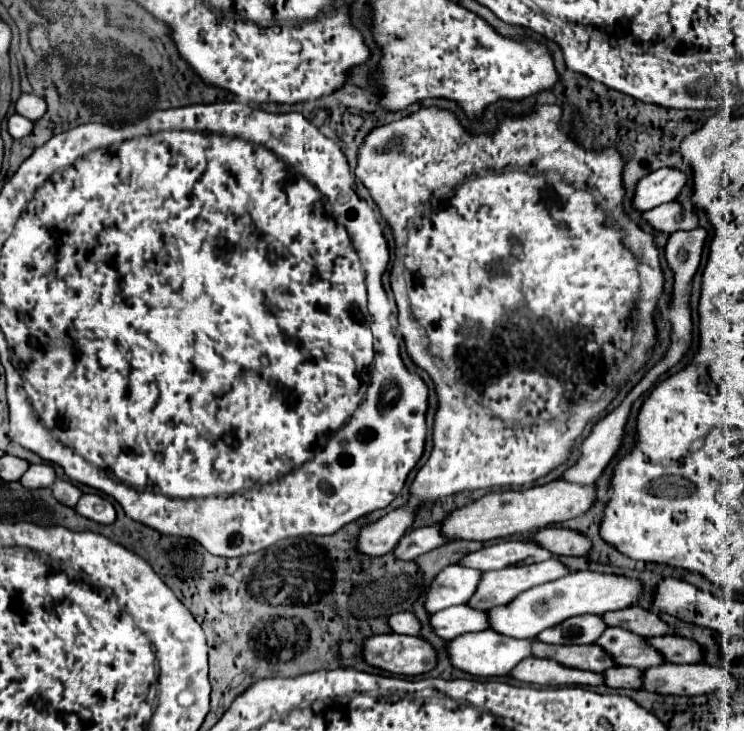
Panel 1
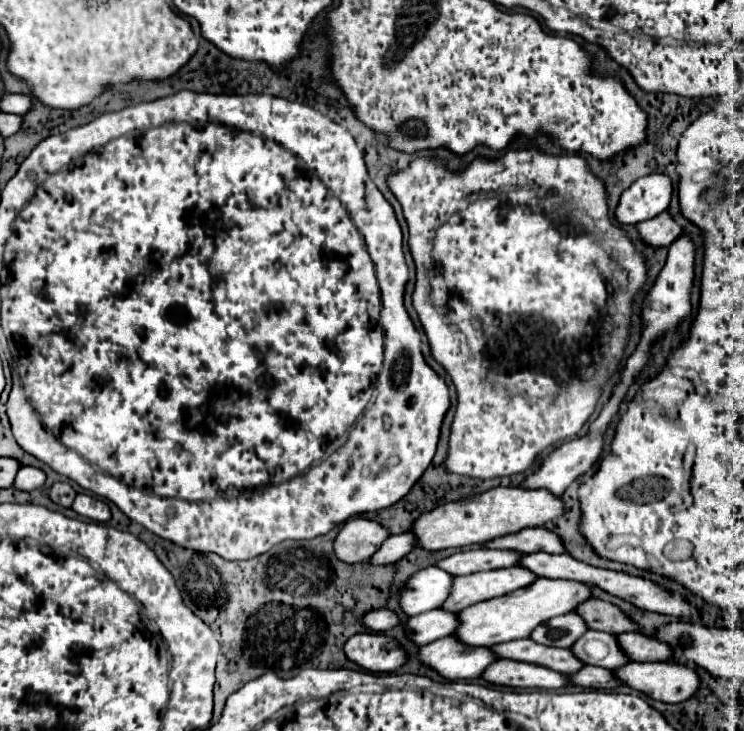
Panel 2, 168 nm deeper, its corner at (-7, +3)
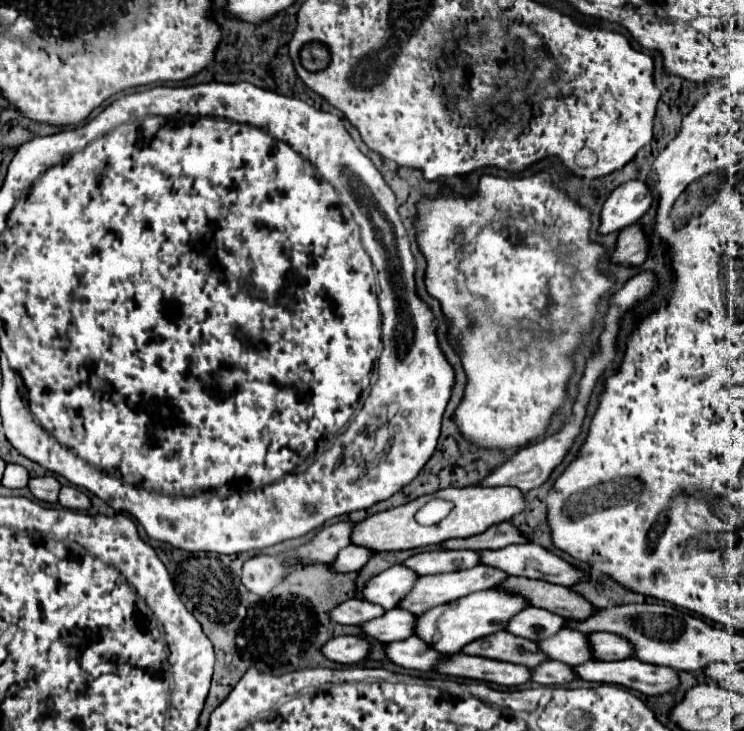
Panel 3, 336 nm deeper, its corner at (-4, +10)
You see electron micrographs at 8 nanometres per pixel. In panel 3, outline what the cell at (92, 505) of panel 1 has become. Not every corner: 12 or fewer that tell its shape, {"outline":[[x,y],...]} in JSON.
{"outline":[[62,487],[58,503],[88,511],[90,497],[76,487]]}

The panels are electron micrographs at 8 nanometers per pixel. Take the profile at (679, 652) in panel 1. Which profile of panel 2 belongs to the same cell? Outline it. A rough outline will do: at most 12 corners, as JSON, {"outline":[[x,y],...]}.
{"outline":[[639,632],[617,636],[631,662],[671,660],[669,646]]}

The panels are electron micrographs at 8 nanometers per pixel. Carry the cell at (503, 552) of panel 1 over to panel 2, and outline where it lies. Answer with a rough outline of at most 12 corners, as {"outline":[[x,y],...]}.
{"outline":[[475,548],[451,554],[437,568],[465,576],[515,566],[523,554]]}

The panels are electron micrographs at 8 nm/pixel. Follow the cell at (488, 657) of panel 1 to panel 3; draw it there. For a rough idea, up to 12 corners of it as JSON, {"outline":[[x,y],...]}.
{"outline":[[416,635],[388,643],[388,659],[406,669],[432,671],[448,655]]}

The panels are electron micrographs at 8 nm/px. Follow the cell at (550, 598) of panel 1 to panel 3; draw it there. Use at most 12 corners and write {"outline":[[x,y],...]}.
{"outline":[[492,587],[418,617],[440,653],[502,631],[528,601]]}

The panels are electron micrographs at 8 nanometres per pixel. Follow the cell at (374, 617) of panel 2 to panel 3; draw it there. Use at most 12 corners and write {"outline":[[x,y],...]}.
{"outline":[[348,599],[330,613],[342,625],[362,625],[382,615],[380,605]]}

